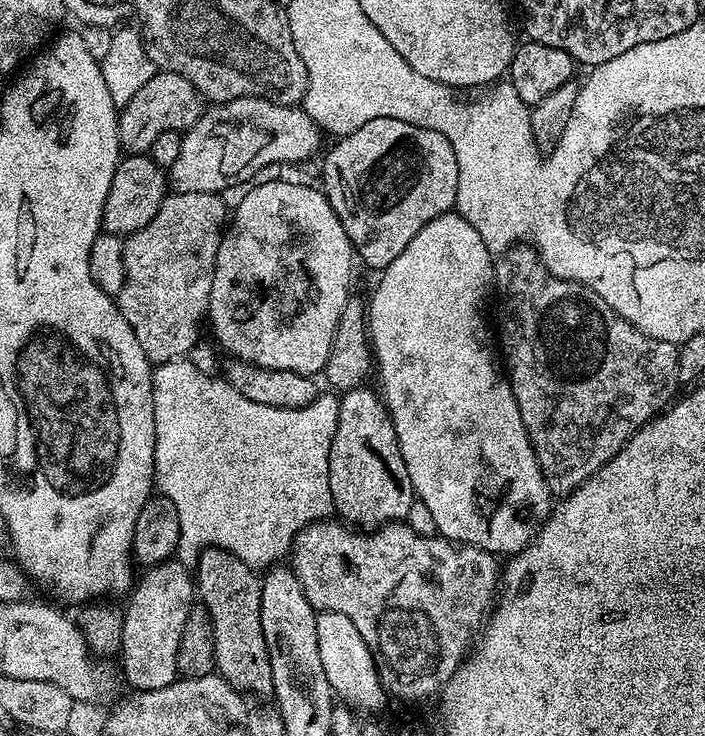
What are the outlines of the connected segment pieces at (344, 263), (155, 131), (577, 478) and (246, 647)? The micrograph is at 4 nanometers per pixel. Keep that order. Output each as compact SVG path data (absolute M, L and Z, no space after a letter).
M264 180L261 184L253 183L248 188L246 198L242 198L242 202L235 205L233 214L230 216L230 223L227 225L226 231L220 238L220 245L218 246L218 254L216 255L216 265L214 266L214 282L212 283L212 289L210 290L210 302L208 303L208 315L207 319L212 320L212 332L216 335L216 340L229 352L229 357L237 360L244 360L247 364L257 364L260 368L273 368L274 370L294 370L298 374L303 376L315 377L317 374L323 373L326 366L326 358L330 358L330 350L332 349L332 343L334 342L334 330L338 330L338 317L342 314L342 306L346 306L352 288L352 260L354 264L354 253L352 250L352 244L348 241L348 235L346 230L342 226L342 222L334 214L334 210L330 206L328 197L324 195L323 191L319 187L311 188L308 184L295 184L292 180Z
M153 71L150 82L146 82L146 86L142 86L142 90L138 90L138 94L134 94L134 98L130 98L128 105L119 113L118 138L121 149L130 156L147 153L158 134L183 134L196 125L204 111L206 104L200 91L189 80L182 78L182 74Z
M513 246L503 253L494 264L494 292L500 295L500 332L498 328L498 344L504 347L502 360L508 363L506 375L512 386L512 393L518 402L518 410L522 414L522 422L528 431L530 442L534 446L534 454L538 458L538 466L542 470L542 478L546 478L546 486L553 497L566 498L575 488L580 488L599 470L614 454L618 454L641 426L648 423L653 416L659 416L665 408L673 403L677 395L676 388L680 384L678 378L678 348L670 342L662 342L658 338L650 338L642 330L638 330L626 318L622 318L594 290L577 280L563 280L548 273L548 267L540 260L540 255L531 246Z
M205 548L194 569L199 603L208 609L213 620L215 671L245 694L271 697L272 667L260 617L261 583L261 577L242 558L221 548Z

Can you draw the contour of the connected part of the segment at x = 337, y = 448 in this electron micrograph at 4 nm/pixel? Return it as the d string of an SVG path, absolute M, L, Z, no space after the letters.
M375 387L351 388L340 396L338 426L334 430L334 442L330 446L330 494L335 515L341 521L360 530L375 530L381 524L395 524L406 521L414 499L410 470L406 470L406 458L398 446L398 434L394 430L392 415L384 404L381 393Z

